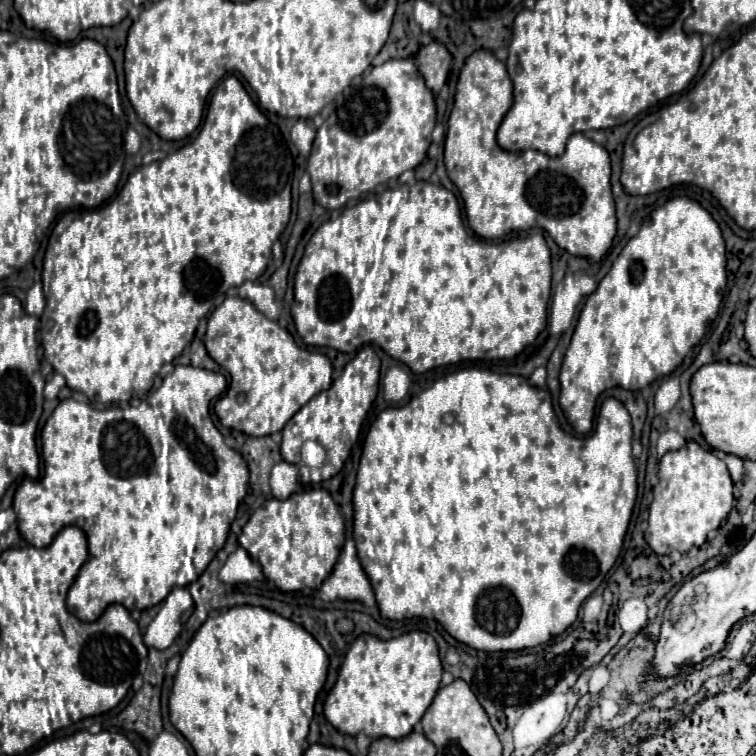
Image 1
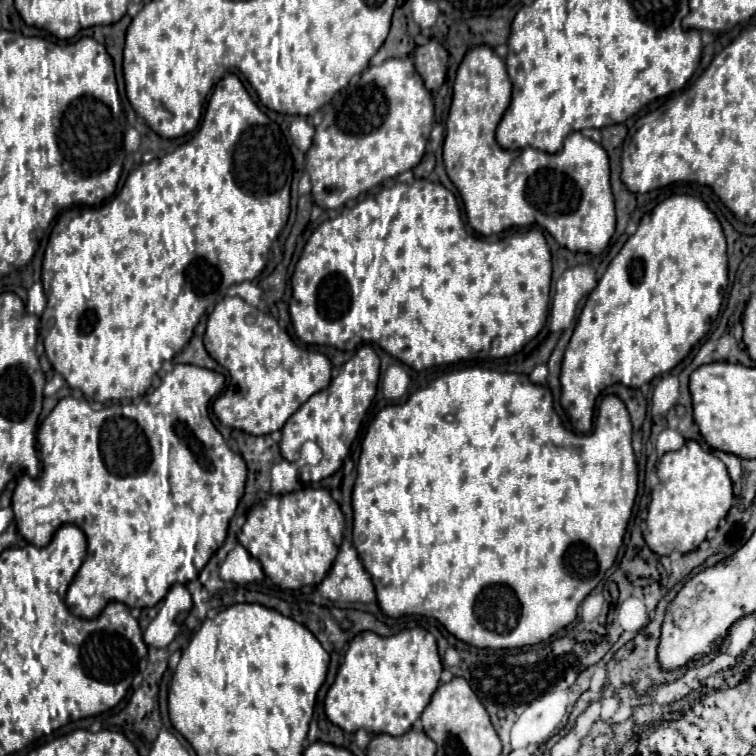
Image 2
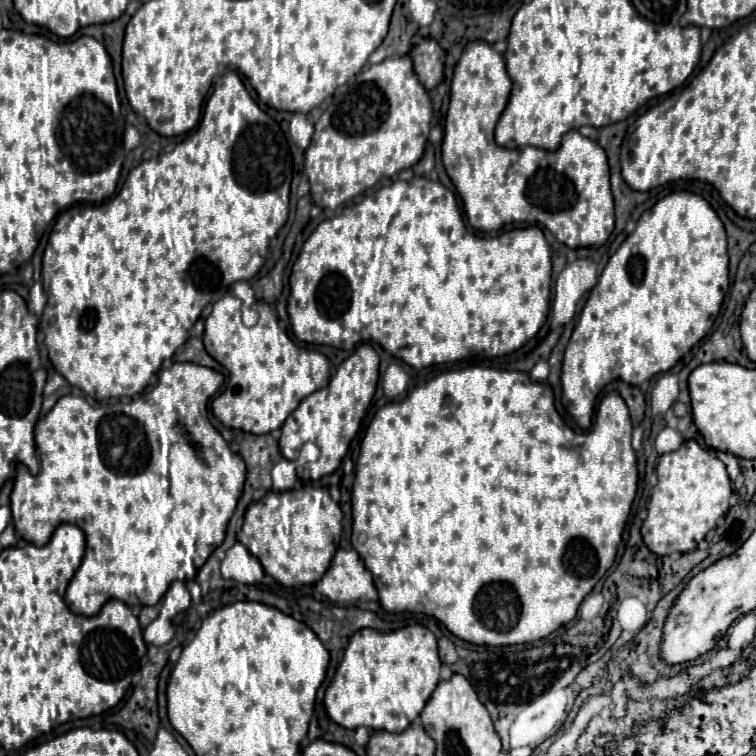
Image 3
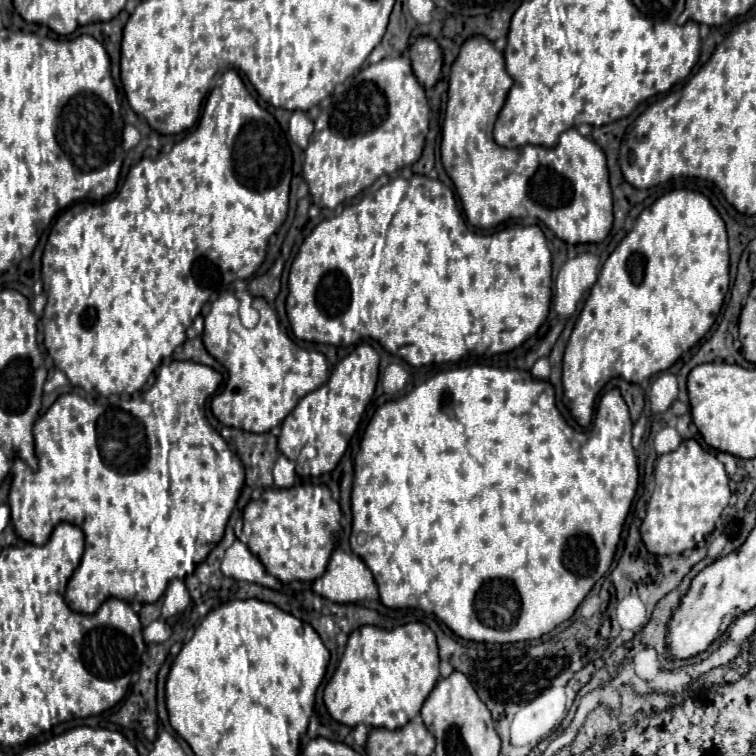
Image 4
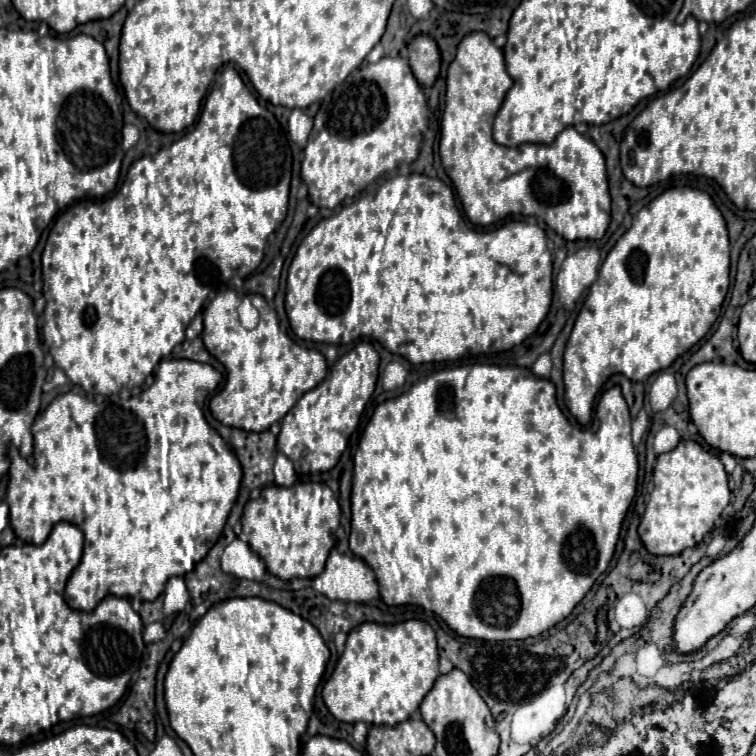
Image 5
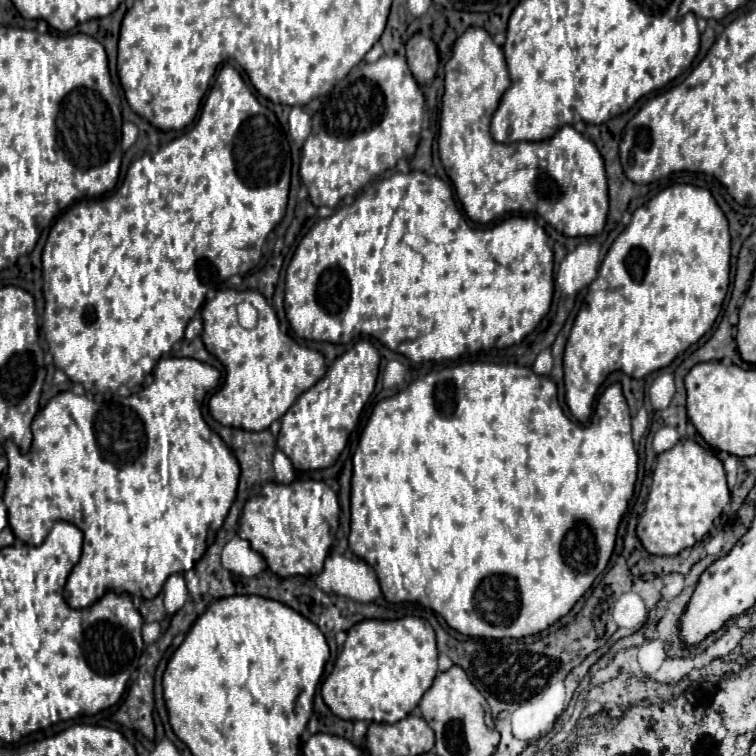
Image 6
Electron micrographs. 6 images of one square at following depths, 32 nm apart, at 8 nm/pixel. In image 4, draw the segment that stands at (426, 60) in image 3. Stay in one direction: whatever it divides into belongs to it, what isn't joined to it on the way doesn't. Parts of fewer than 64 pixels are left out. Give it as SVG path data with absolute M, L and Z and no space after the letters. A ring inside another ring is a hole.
M430 36L418 38L410 46L410 62L414 66L414 76L424 88L432 88L442 70L442 50Z

